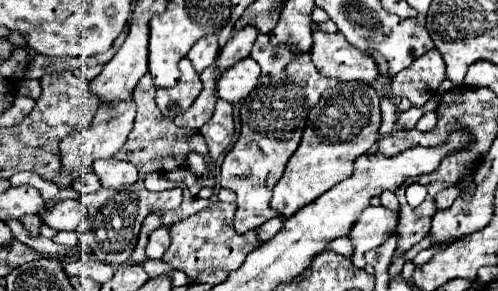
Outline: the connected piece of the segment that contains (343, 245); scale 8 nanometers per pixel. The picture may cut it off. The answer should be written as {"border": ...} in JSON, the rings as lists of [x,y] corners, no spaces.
{"border":[[[347,236],[329,241],[329,249],[335,251],[335,253],[341,253],[341,255],[345,255],[347,258],[350,258],[353,253],[353,246],[347,241]]]}

